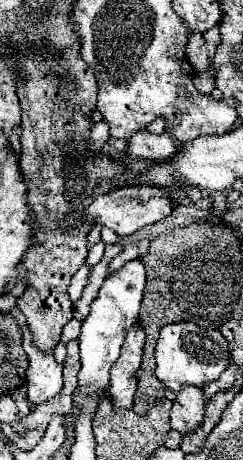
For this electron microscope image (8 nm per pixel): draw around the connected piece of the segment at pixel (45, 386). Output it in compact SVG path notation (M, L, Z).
M27 326L23 328L23 350L29 358L27 396L35 406L41 404L43 400L53 398L63 388L61 364L55 360L51 350L37 350Z

